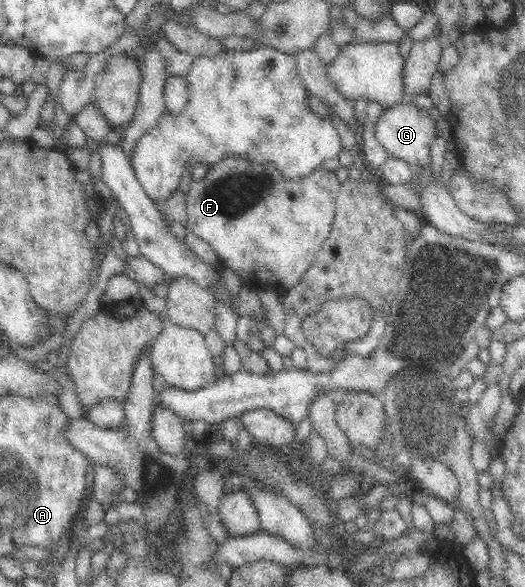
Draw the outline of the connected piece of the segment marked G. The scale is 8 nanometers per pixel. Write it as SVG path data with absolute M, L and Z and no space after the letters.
M400 103L393 105L391 108L383 111L383 114L376 122L375 128L377 133L376 137L386 148L389 157L398 157L418 171L430 171L432 143L435 142L435 139L438 137L438 129L436 127L436 119L429 114L428 109L420 108L414 103Z

